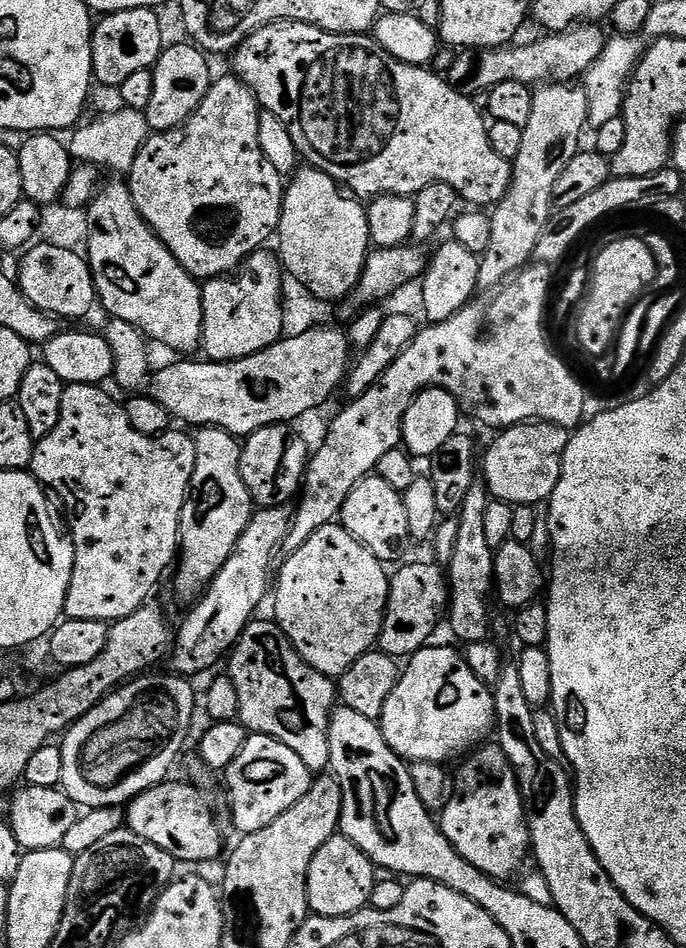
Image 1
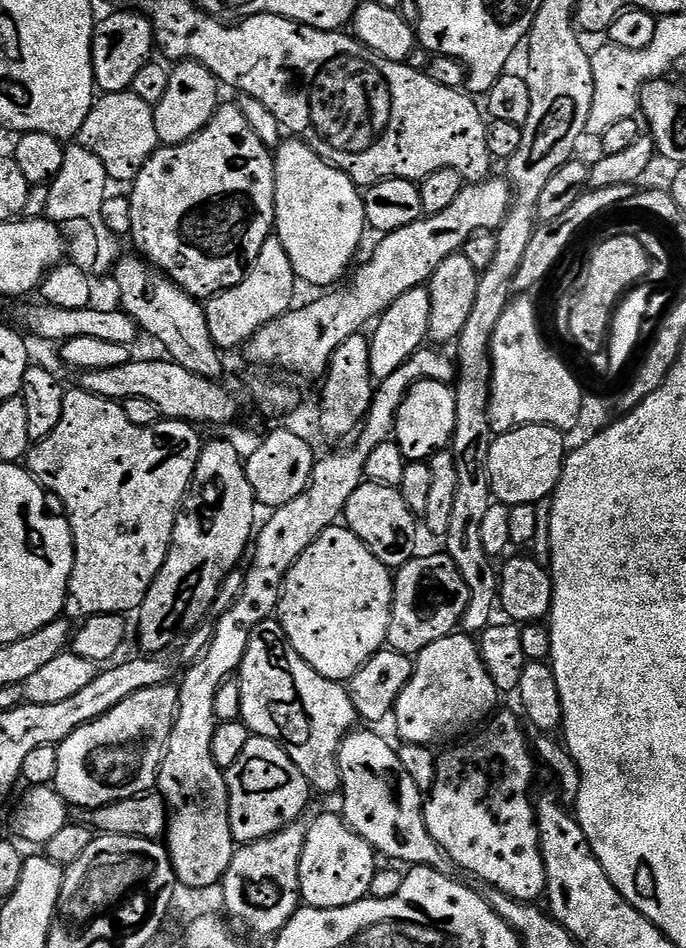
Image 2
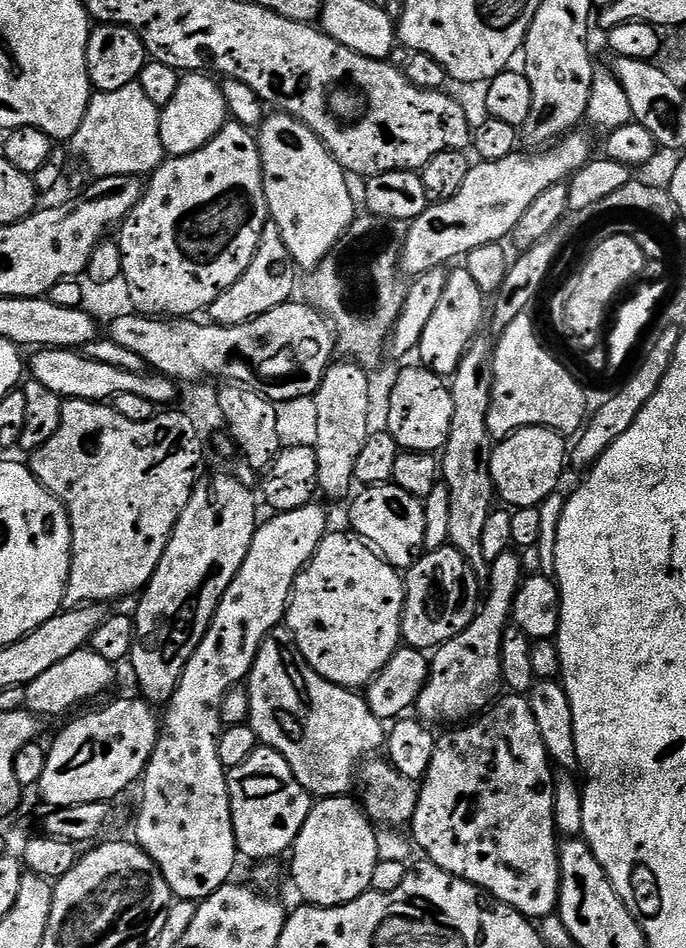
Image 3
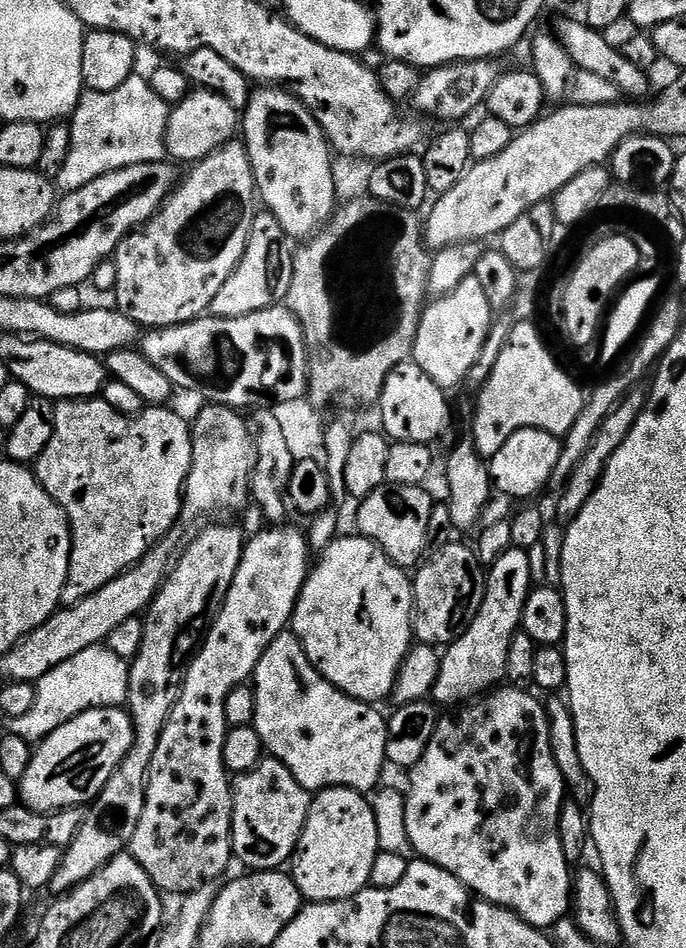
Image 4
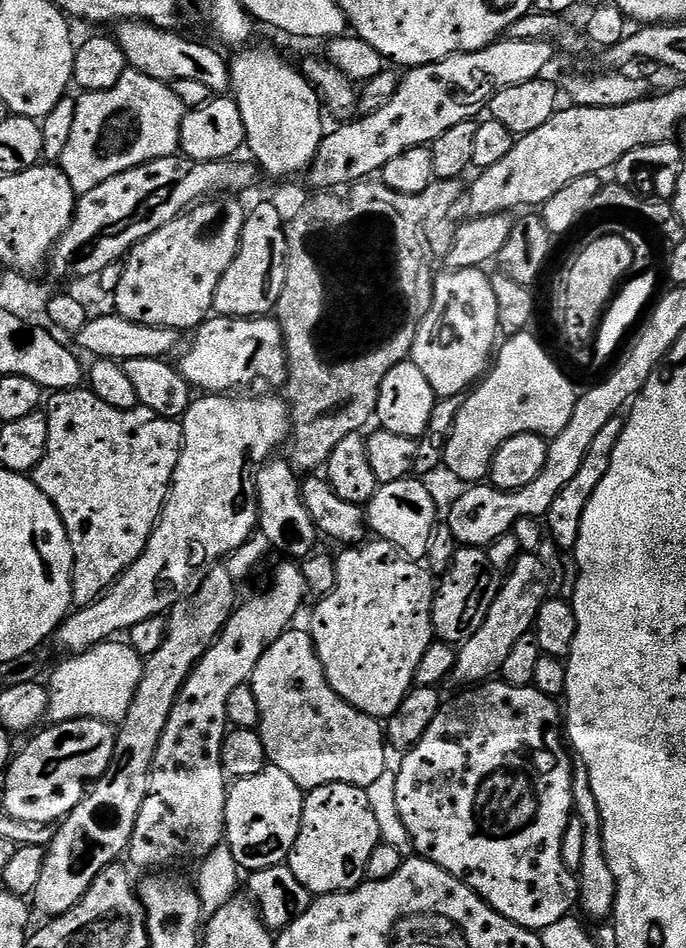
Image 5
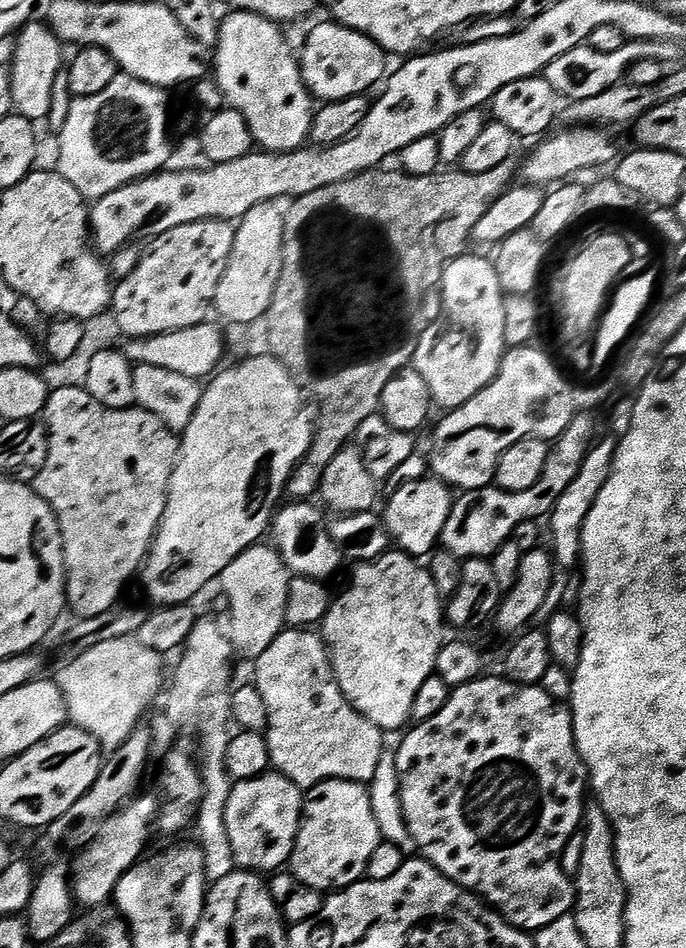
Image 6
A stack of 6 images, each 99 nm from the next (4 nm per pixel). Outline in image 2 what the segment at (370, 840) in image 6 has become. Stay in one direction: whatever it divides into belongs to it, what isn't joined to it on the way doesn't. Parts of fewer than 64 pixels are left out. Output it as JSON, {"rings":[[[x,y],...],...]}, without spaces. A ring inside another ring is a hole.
{"rings":[[[328,812],[307,825],[306,846],[302,850],[300,863],[300,898],[309,908],[341,908],[365,899],[378,871],[378,853],[359,836],[343,815]]]}

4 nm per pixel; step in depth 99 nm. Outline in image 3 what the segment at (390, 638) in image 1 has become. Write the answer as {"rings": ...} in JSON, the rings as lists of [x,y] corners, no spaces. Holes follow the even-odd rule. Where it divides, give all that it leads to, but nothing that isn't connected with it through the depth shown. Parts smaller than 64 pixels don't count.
{"rings":[[[451,546],[425,551],[424,555],[416,561],[416,564],[407,569],[404,580],[404,613],[402,614],[402,626],[400,635],[403,643],[410,648],[421,650],[435,650],[440,645],[453,640],[470,622],[474,622],[482,603],[482,580],[474,571],[467,558],[459,550]]]}

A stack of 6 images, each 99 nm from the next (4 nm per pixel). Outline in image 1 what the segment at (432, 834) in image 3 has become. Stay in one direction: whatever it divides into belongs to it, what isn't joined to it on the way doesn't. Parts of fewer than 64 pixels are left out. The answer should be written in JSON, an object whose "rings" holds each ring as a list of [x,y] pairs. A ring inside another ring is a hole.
{"rings":[[[498,746],[488,747],[477,747],[454,772],[455,791],[444,811],[439,813],[438,823],[461,858],[500,882],[505,879],[503,876],[518,871],[524,859],[529,859],[528,818],[506,754]]]}

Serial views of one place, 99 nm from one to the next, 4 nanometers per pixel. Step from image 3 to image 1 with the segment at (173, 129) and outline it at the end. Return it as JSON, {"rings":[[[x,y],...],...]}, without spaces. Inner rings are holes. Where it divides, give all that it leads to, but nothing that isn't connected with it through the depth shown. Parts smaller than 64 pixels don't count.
{"rings":[[[191,42],[169,43],[160,53],[156,67],[152,69],[154,94],[150,97],[150,106],[146,106],[143,113],[153,133],[165,132],[180,124],[187,124],[188,119],[195,116],[202,98],[206,98],[214,83],[212,68],[207,59],[209,60],[209,57]]]}

